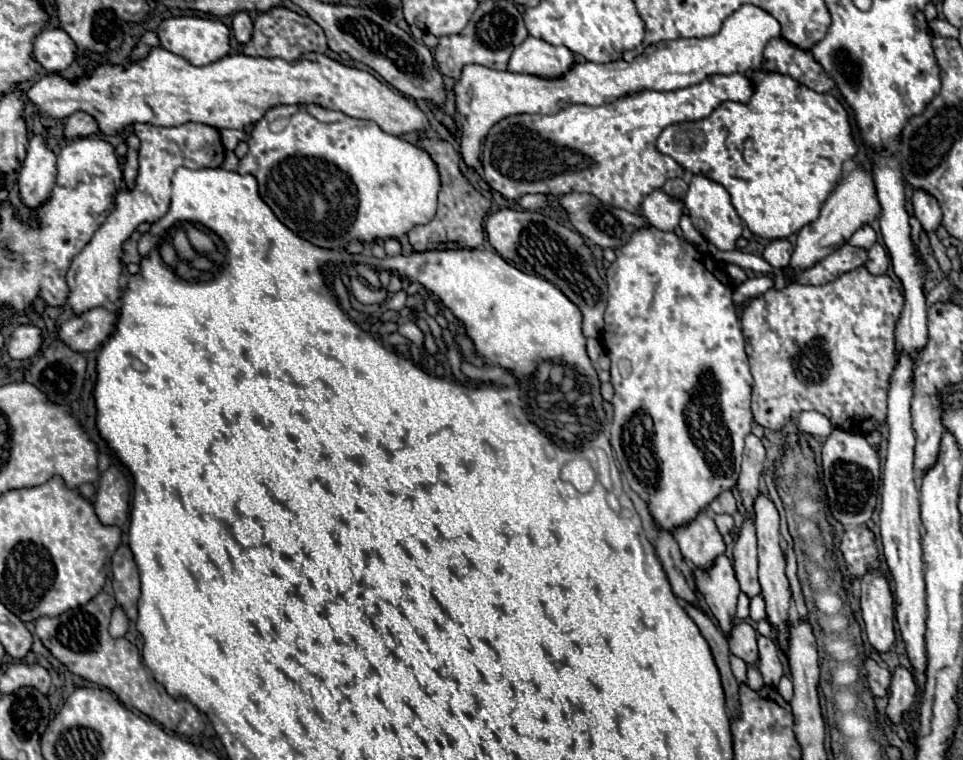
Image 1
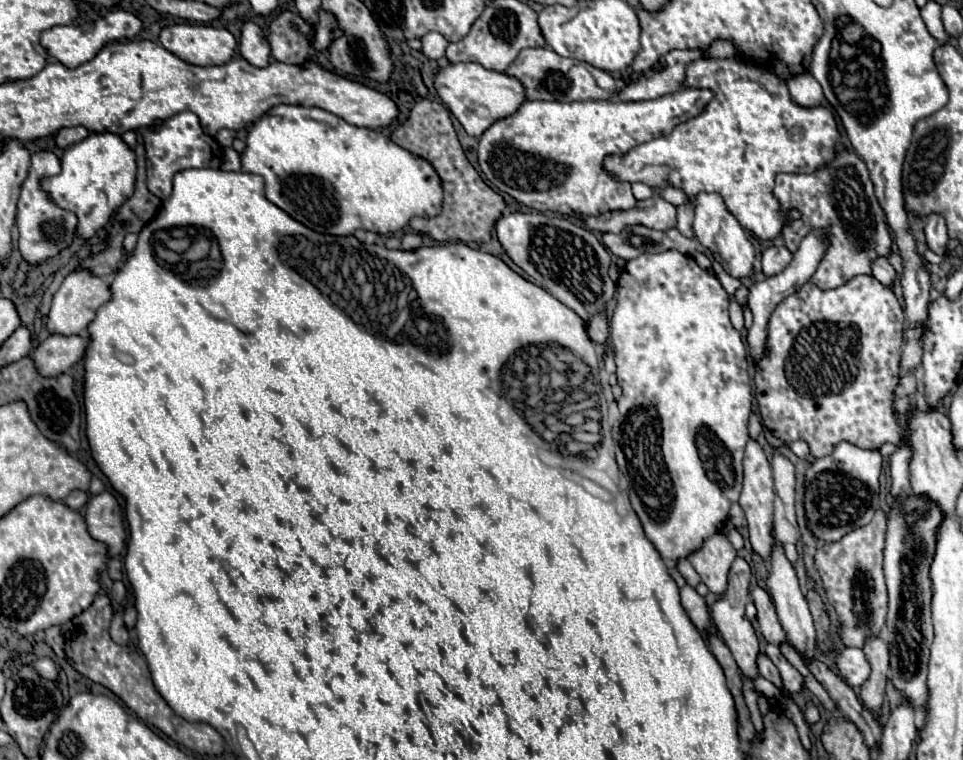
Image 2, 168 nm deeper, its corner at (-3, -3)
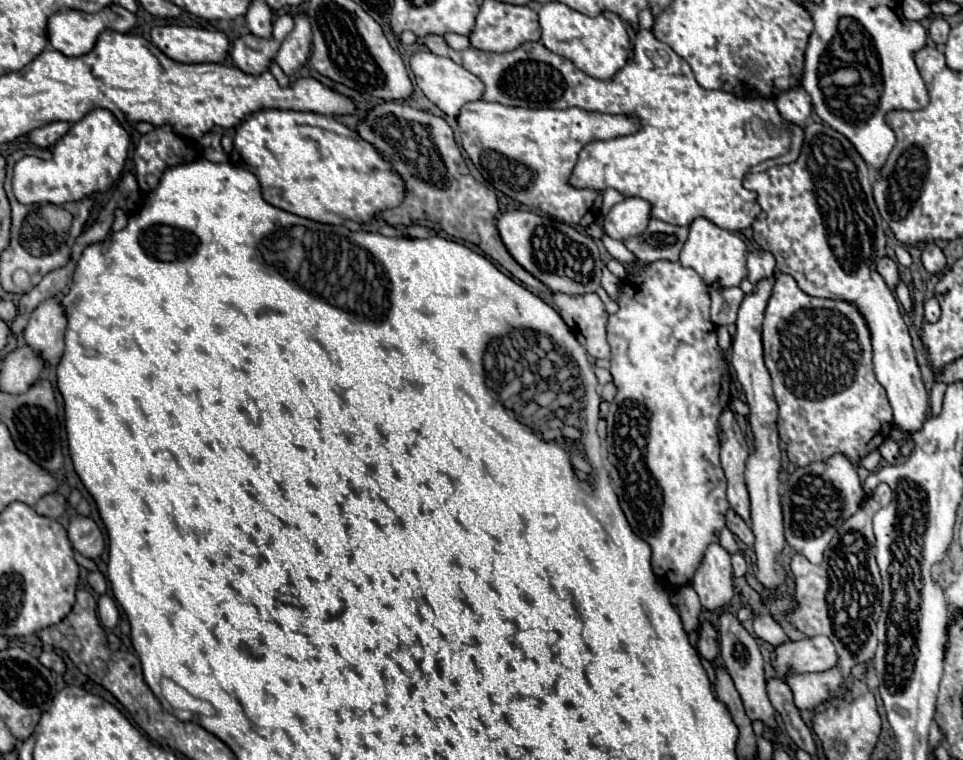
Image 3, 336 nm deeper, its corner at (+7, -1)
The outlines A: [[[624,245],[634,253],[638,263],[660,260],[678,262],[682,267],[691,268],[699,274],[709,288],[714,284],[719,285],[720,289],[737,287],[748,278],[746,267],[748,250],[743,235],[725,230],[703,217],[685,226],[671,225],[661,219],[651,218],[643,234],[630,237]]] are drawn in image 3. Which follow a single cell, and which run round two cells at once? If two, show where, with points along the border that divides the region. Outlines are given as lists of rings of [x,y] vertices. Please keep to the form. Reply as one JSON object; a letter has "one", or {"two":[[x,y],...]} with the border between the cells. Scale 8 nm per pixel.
{"A":{"two":[[690,225],[686,241],[680,250],[678,261]]}}

